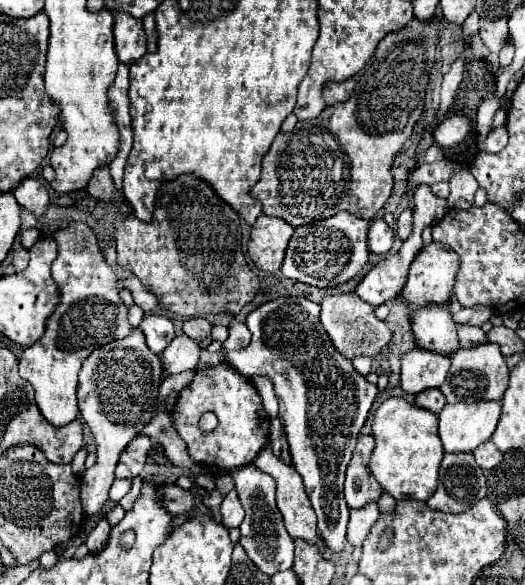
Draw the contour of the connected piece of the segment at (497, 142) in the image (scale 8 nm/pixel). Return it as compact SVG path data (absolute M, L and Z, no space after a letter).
M500 125L500 127L492 129L492 133L488 135L488 139L484 143L484 149L488 153L498 153L506 147L506 143L508 143L508 129L506 129L506 125Z

